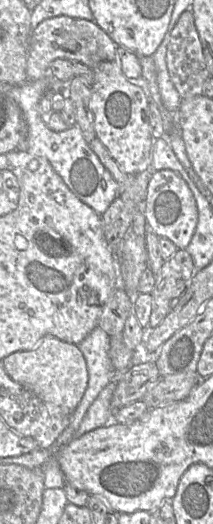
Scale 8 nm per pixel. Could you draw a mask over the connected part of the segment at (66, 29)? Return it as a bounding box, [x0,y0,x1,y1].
[27,16,157,175]

